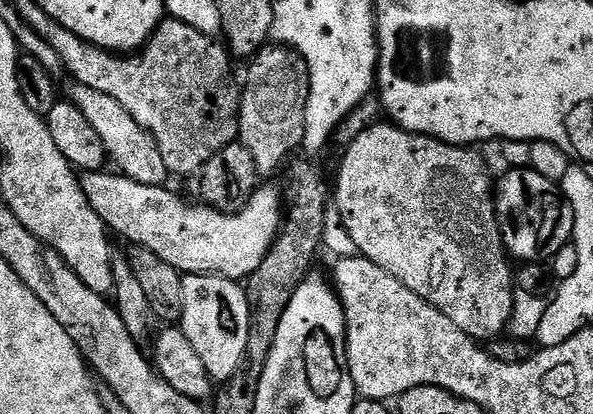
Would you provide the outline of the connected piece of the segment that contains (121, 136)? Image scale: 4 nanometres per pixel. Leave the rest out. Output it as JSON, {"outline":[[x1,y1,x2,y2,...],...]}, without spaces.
{"outline":[[77,83,71,86,68,100,76,107,80,107,80,111,84,111,88,123,92,123,96,135,100,135,104,143,107,158,113,164,114,161,118,164,115,165,117,172,136,183,166,185,171,174,164,163,164,155,160,155,160,147,153,135,144,127,140,127,140,123,136,123,136,119,132,119,132,115,128,115,128,111,124,111,120,103,116,103,116,99,111,99,100,91,92,91,92,87,84,87]]}

